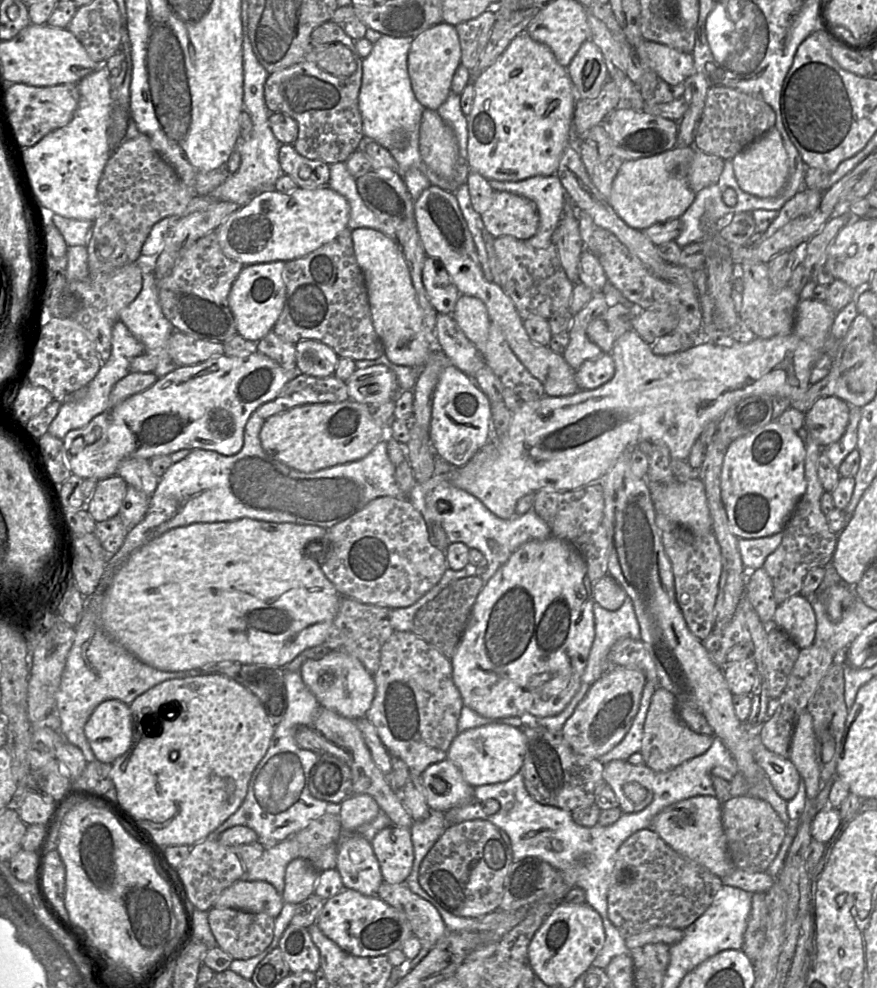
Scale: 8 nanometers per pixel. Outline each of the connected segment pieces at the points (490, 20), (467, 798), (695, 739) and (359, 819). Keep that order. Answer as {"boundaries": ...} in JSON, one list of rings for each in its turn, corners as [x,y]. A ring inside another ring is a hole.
{"boundaries":[[[[489,9],[455,26],[461,47],[460,63],[470,71],[477,67],[496,20],[495,9]]],[[[448,759],[428,766],[421,774],[421,782],[427,805],[431,810],[446,812],[476,800],[474,787],[465,781],[460,768]]],[[[658,687],[654,692],[644,724],[641,753],[645,765],[655,773],[669,771],[683,762],[704,754],[714,742],[715,736],[698,734],[687,726],[678,715],[674,695]]],[[[351,794],[337,806],[337,810],[344,834],[350,834],[374,820],[380,808],[368,794]]]]}

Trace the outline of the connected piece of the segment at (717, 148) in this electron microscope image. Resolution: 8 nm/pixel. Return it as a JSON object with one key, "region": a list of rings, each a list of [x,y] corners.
{"region":[[[710,86],[694,135],[693,147],[707,154],[719,156],[723,160],[732,159],[774,125],[774,110],[760,95],[724,86]]]}

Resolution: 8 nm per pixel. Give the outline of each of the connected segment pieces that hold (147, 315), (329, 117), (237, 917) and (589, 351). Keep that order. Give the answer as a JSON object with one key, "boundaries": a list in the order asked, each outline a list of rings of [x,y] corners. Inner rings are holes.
{"boundaries":[[[[141,253],[136,260],[136,264],[142,272],[142,288],[137,297],[121,310],[119,321],[123,322],[127,329],[143,344],[145,353],[157,358],[157,365],[152,373],[159,379],[173,371],[177,366],[176,364],[172,365],[172,358],[167,352],[168,337],[175,329],[165,318],[158,297],[157,279],[154,275],[158,255],[157,253],[145,256]]],[[[333,21],[324,22],[311,33],[311,43],[314,47],[327,47],[336,42],[344,44],[354,55],[356,69],[350,76],[337,77],[321,69],[315,63],[305,61],[269,74],[264,87],[264,98],[268,109],[271,112],[287,114],[298,124],[298,137],[293,144],[295,150],[308,159],[321,160],[328,165],[346,162],[347,159],[360,148],[360,143],[365,137],[363,133],[362,116],[359,110],[363,59],[356,51],[355,40],[346,34],[343,25]]],[[[212,907],[208,922],[217,946],[233,959],[249,959],[260,954],[273,939],[275,918],[264,913]]],[[[580,311],[573,314],[571,326],[568,330],[570,340],[562,356],[575,370],[583,362],[595,359],[603,354],[601,348],[589,339],[586,332],[589,323],[595,318],[597,317],[580,315]]]]}

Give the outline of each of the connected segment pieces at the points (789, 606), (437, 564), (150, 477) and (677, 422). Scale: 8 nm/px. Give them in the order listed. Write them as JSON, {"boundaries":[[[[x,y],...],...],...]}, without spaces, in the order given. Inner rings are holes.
{"boundaries":[[[[803,595],[792,596],[778,605],[773,620],[801,650],[814,644],[816,614]]],[[[406,497],[375,498],[353,516],[327,529],[324,541],[319,541],[316,547],[321,548],[319,558],[322,560],[319,566],[322,573],[342,598],[351,598],[361,603],[390,609],[414,604],[439,582],[448,568],[445,552],[429,542],[423,516]]],[[[143,458],[124,459],[119,464],[116,474],[122,477],[127,485],[147,496],[152,496],[159,482],[159,478],[150,468],[149,461]]],[[[631,329],[618,338],[611,351],[615,364],[611,380],[595,389],[580,389],[568,396],[544,395],[538,400],[522,402],[513,412],[504,437],[497,436],[491,417],[488,441],[466,465],[453,469],[446,476],[453,486],[472,494],[494,515],[506,520],[516,515],[517,502],[527,494],[542,490],[566,492],[600,482],[624,453],[642,441],[663,444],[668,447],[672,459],[687,460],[705,426],[720,421],[741,400],[762,394],[790,400],[802,398],[810,386],[812,367],[826,353],[829,341],[830,336],[823,347],[815,348],[790,333],[772,338],[755,337],[749,342],[735,341],[730,346],[707,341],[660,356]]]]}

